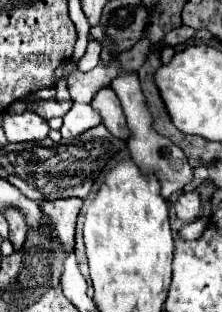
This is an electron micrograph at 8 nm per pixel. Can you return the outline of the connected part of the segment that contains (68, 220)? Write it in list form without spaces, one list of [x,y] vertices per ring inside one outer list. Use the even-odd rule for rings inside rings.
[[[68,197],[68,199],[56,199],[56,201],[44,201],[40,203],[40,209],[52,217],[52,225],[56,225],[56,239],[64,249],[74,249],[74,229],[76,229],[76,217],[82,207],[82,199]]]

